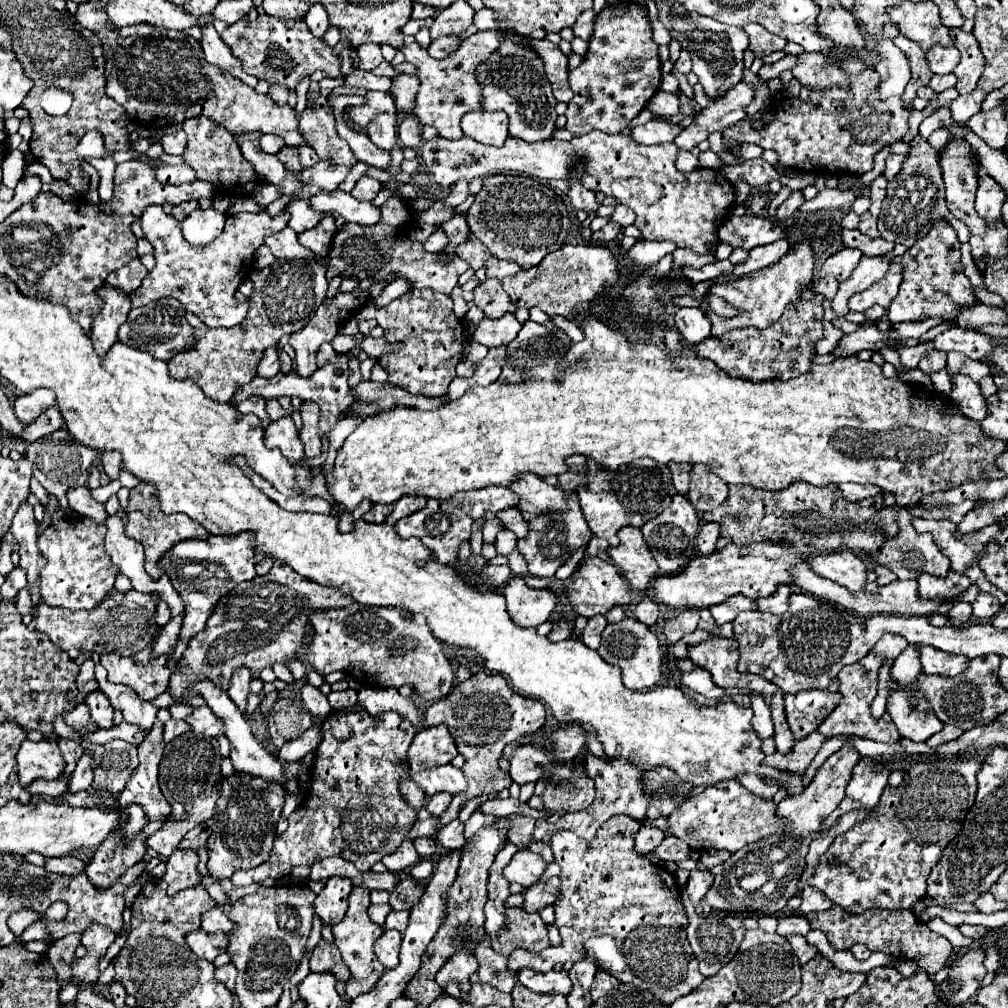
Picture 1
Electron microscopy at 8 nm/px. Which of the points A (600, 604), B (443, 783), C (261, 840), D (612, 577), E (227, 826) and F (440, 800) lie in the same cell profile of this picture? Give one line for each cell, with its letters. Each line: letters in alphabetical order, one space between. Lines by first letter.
A D
B
C E
F

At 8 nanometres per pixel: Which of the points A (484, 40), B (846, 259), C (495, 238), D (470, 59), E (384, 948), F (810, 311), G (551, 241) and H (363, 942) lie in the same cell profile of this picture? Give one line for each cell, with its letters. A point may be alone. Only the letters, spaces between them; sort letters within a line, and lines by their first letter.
A D
B
C G
E
F
H

